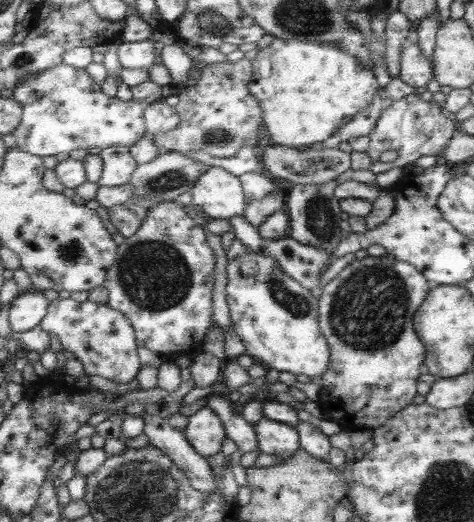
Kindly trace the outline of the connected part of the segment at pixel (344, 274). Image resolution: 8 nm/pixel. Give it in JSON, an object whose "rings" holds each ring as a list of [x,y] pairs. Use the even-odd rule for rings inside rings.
{"rings":[[[367,255],[348,264],[317,292],[319,328],[330,347],[331,364],[322,378],[318,404],[324,418],[338,422],[346,432],[376,429],[396,412],[413,403],[419,377],[426,372],[426,349],[415,330],[412,316],[424,303],[432,283],[412,264],[384,256]]]}

